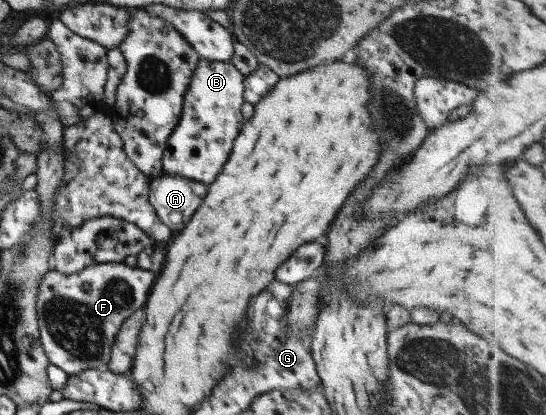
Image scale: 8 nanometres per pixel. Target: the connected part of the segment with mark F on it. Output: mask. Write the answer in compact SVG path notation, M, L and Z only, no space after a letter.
M123 262L97 263L70 275L48 270L38 284L35 314L39 340L49 363L64 371L67 376L76 375L84 370L105 368L119 327L134 311L144 307L154 277L156 275L151 271L127 266Z

